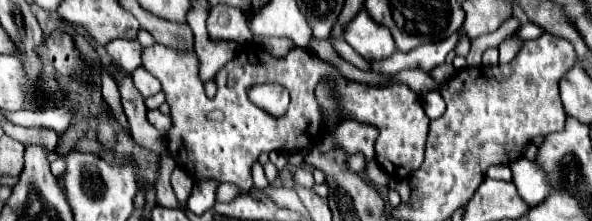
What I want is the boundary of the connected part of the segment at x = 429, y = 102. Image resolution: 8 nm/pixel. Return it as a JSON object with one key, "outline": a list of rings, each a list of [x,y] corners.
{"outline":[[[433,90],[433,92],[427,92],[427,94],[423,96],[423,108],[425,108],[425,114],[427,114],[431,120],[435,120],[435,118],[439,118],[439,116],[445,112],[445,102],[443,102],[441,94]]]}

